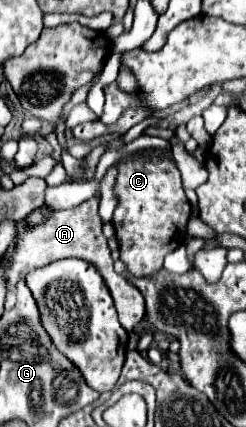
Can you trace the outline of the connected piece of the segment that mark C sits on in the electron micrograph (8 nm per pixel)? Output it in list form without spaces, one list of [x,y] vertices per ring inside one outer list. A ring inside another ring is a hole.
[[[134,156],[130,160],[122,160],[116,164],[118,176],[114,184],[114,194],[118,198],[118,206],[112,216],[112,226],[116,232],[118,248],[120,248],[120,260],[126,264],[128,272],[132,276],[152,276],[162,268],[164,256],[176,250],[182,244],[182,238],[186,234],[186,224],[192,214],[192,206],[184,194],[182,182],[180,182],[180,172],[176,168],[176,162],[172,156]]]

